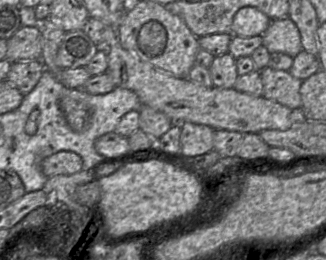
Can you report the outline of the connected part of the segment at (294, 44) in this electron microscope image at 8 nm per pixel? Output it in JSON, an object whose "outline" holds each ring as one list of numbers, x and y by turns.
{"outline":[[290,18,272,20,262,36,262,45,272,53,295,57,302,50,298,27]]}

